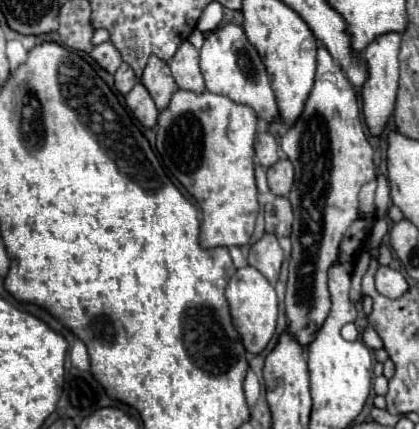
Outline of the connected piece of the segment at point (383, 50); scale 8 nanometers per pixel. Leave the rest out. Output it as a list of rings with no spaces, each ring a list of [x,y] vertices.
[[[385,33],[379,35],[375,41],[371,41],[365,49],[363,49],[363,59],[369,67],[369,79],[361,91],[361,101],[363,101],[363,113],[365,113],[365,121],[367,127],[373,135],[379,135],[383,131],[383,127],[387,125],[393,107],[395,107],[395,99],[397,99],[397,89],[399,89],[399,43],[401,43],[401,35],[399,33]]]

